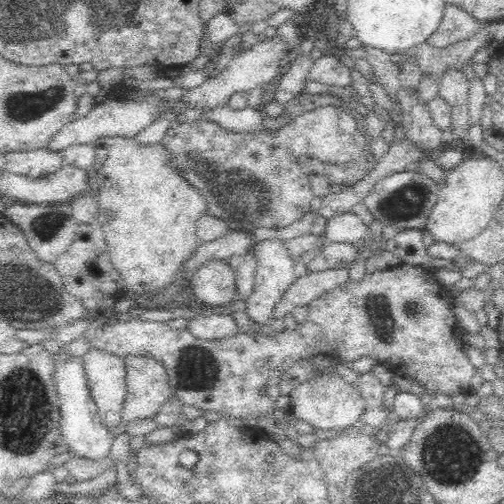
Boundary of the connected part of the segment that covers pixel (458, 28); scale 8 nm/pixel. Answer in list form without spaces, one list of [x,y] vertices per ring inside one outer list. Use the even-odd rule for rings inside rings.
[[[446,4],[446,10],[444,10],[441,23],[428,41],[434,47],[446,48],[446,46],[456,44],[476,34],[483,25],[484,23],[482,21],[472,18],[462,8],[456,8],[452,4]]]

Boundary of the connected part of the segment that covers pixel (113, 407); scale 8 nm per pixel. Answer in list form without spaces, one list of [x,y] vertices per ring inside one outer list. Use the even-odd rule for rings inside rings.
[[[90,348],[81,359],[98,416],[106,427],[115,428],[126,400],[125,359],[98,348]]]

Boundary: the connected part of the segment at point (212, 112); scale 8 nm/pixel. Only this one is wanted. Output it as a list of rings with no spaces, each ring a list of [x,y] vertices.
[[[226,102],[219,107],[208,109],[203,117],[230,131],[261,131],[264,128],[261,110],[250,108],[249,105],[236,109]]]

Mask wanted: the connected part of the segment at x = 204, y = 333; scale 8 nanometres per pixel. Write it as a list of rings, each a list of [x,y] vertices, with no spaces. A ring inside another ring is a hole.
[[[208,313],[207,316],[199,314],[189,318],[187,330],[196,338],[216,341],[236,337],[243,329],[230,315]]]

